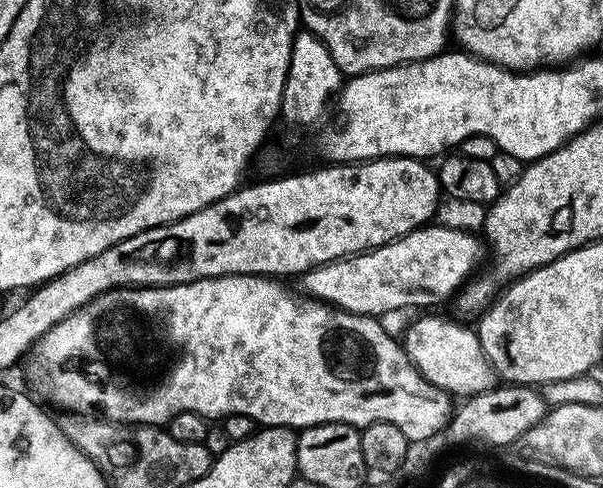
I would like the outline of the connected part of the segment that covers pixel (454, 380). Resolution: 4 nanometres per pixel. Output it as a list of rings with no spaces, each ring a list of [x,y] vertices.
[[[426,318],[415,324],[414,328],[404,337],[407,344],[407,351],[411,355],[411,359],[422,375],[442,389],[456,394],[462,393],[462,396],[473,396],[491,389],[495,385],[495,371],[492,369],[489,359],[482,350],[482,343],[479,341],[477,333],[470,331],[442,318]]]

